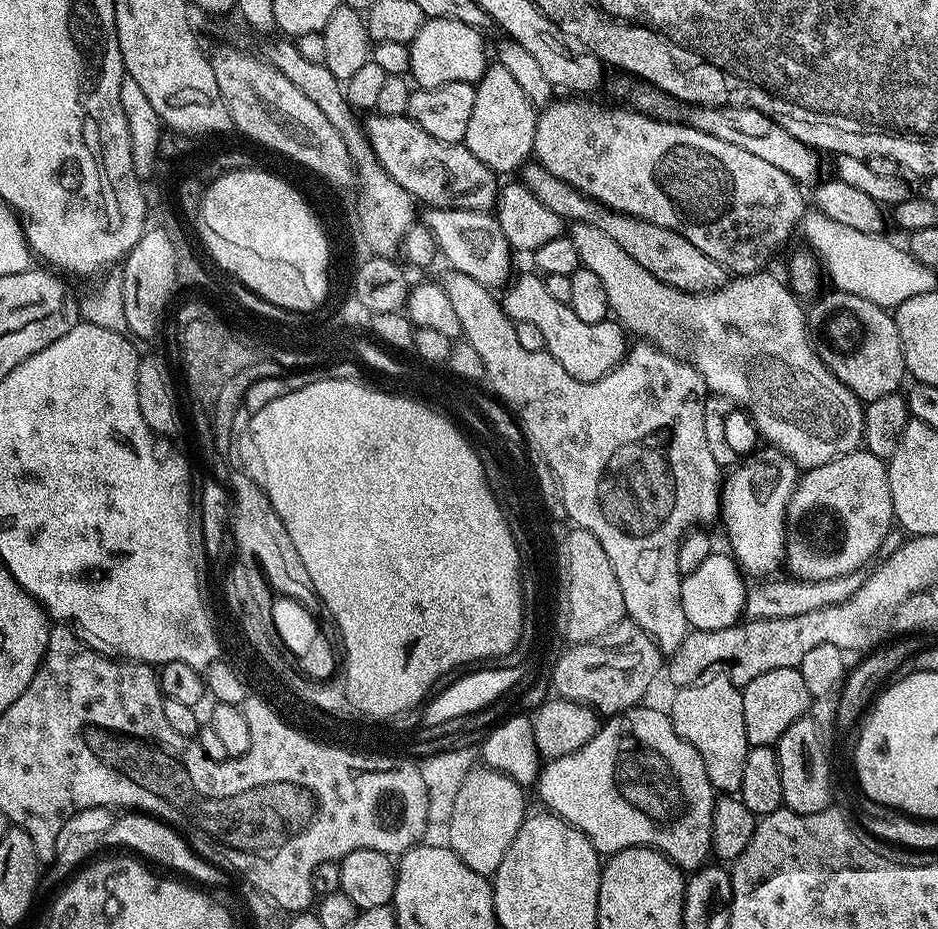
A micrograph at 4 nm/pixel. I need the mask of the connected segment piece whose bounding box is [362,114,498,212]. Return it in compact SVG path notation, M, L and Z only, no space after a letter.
M372 114L369 116L372 117L368 121L363 121L362 131L368 138L372 153L386 170L386 174L390 174L390 178L394 178L394 182L398 182L398 186L402 186L402 190L406 190L421 205L436 208L461 208L471 212L488 212L497 203L497 173L491 172L485 164L478 162L478 158L474 158L474 154L470 154L470 150L463 142L458 144L442 142L438 138L426 134L426 130L422 130L422 126L418 126L409 115Z

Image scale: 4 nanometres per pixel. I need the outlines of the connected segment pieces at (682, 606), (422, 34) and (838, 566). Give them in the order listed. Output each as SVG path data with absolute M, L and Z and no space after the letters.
M713 551L712 556L698 566L698 570L687 573L681 579L679 611L684 611L685 618L692 623L691 627L698 632L733 627L744 613L746 583L743 578L741 569L727 551Z
M425 19L422 30L418 30L410 45L411 79L422 88L437 88L450 82L475 84L482 78L490 63L488 52L484 49L484 35L481 29L466 26L466 22Z
M866 450L839 456L799 477L786 517L786 565L797 580L859 573L894 528L888 465Z

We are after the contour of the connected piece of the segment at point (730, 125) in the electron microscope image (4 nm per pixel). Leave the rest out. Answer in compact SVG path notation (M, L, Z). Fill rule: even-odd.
M699 106L693 107L689 112L692 112L686 120L689 127L697 128L702 134L722 138L722 142L730 142L730 146L742 146L742 150L770 162L770 166L778 166L778 170L782 170L797 184L808 186L817 179L816 171L820 168L819 158L821 157L801 140L791 136L781 124L774 122L761 112L753 108L702 108Z

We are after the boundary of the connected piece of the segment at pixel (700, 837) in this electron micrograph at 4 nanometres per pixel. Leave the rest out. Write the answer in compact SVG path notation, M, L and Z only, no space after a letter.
M644 707L628 708L625 712L618 712L615 716L607 717L599 725L594 738L590 738L590 742L586 742L586 746L582 746L582 750L574 750L574 754L566 754L557 760L547 761L539 769L538 779L534 788L535 791L540 791L540 800L544 803L541 805L551 812L552 815L561 816L567 824L573 824L592 843L596 852L611 854L613 852L621 852L627 848L655 848L669 862L675 864L681 872L691 874L696 869L705 867L713 855L712 811L716 805L717 797L714 795L710 778L706 774L706 766L702 766L702 754L698 754L698 750L694 750L694 746L690 746L690 742L686 742L676 733L672 725L671 715L667 711L659 712L656 708Z

